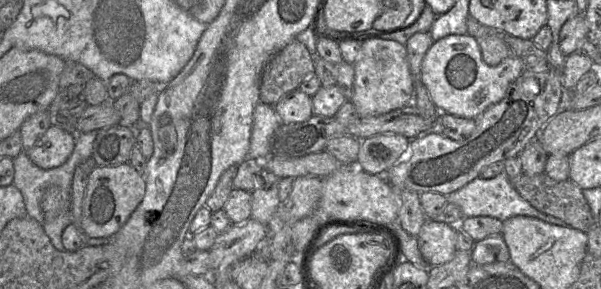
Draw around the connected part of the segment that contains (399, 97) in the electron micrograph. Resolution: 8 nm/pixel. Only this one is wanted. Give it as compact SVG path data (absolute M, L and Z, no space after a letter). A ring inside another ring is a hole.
M374 38L361 41L359 57L353 64L355 78L351 102L359 117L389 113L414 100L415 78L407 60L406 46L393 40Z

